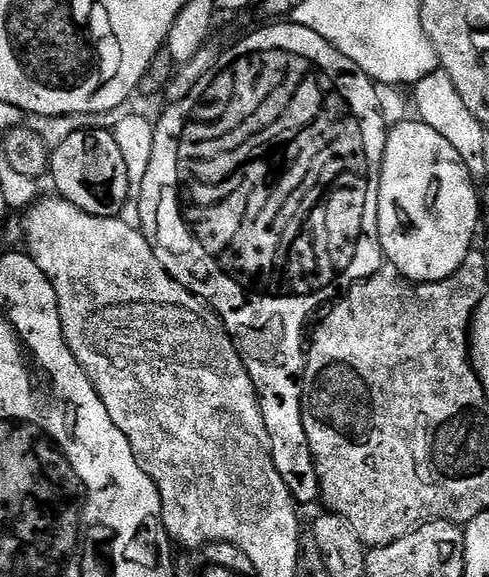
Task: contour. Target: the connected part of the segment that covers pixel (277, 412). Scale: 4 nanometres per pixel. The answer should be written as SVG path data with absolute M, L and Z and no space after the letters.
M271 22L268 24L271 24L268 28L259 28L256 32L249 33L244 40L237 41L228 52L226 50L220 51L219 60L213 66L213 70L209 70L209 74L205 74L205 78L201 78L201 82L197 82L193 86L193 90L189 90L189 94L185 94L185 98L181 98L181 102L167 104L164 107L163 117L160 120L156 119L154 121L153 158L149 158L149 170L145 173L145 186L141 186L141 194L137 198L137 204L139 204L139 220L137 219L137 224L143 235L151 241L157 258L165 266L167 273L178 284L188 288L193 295L200 296L223 319L223 325L226 326L227 333L231 335L231 340L237 346L237 350L249 370L249 376L253 378L253 386L259 395L259 405L265 418L265 426L269 430L269 446L273 454L274 465L277 466L277 472L281 474L281 478L285 478L285 486L289 486L291 496L295 500L296 505L303 506L303 504L313 503L314 500L318 501L321 496L319 491L319 474L315 469L315 459L311 453L309 438L305 434L305 422L303 421L303 377L305 365L303 323L306 322L311 308L321 307L326 300L329 300L328 302L334 301L337 294L347 292L352 285L359 283L360 280L367 280L370 276L379 275L379 271L385 266L383 247L379 241L379 179L381 178L381 170L383 169L383 155L385 154L385 146L387 145L389 127L382 120L381 110L378 108L377 95L374 89L376 85L375 81L362 72L352 60L345 58L345 54L341 54L341 50L337 50L329 42L325 42L325 38L321 38L321 34L313 34L313 30L309 30L300 24L294 22Z

